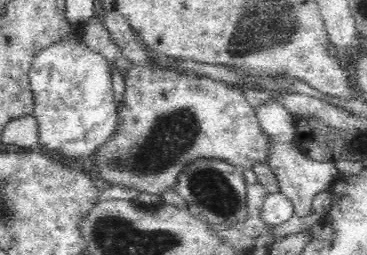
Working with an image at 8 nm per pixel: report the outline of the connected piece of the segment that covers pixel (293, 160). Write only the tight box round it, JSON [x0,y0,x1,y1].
[256,100,341,218]

